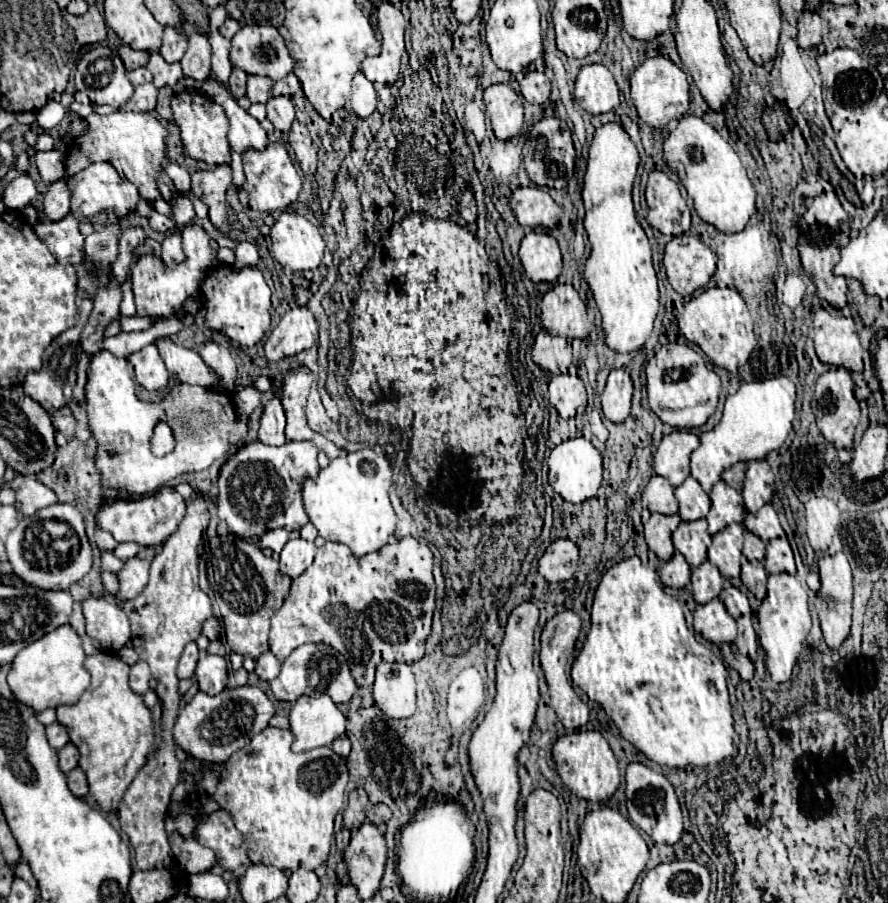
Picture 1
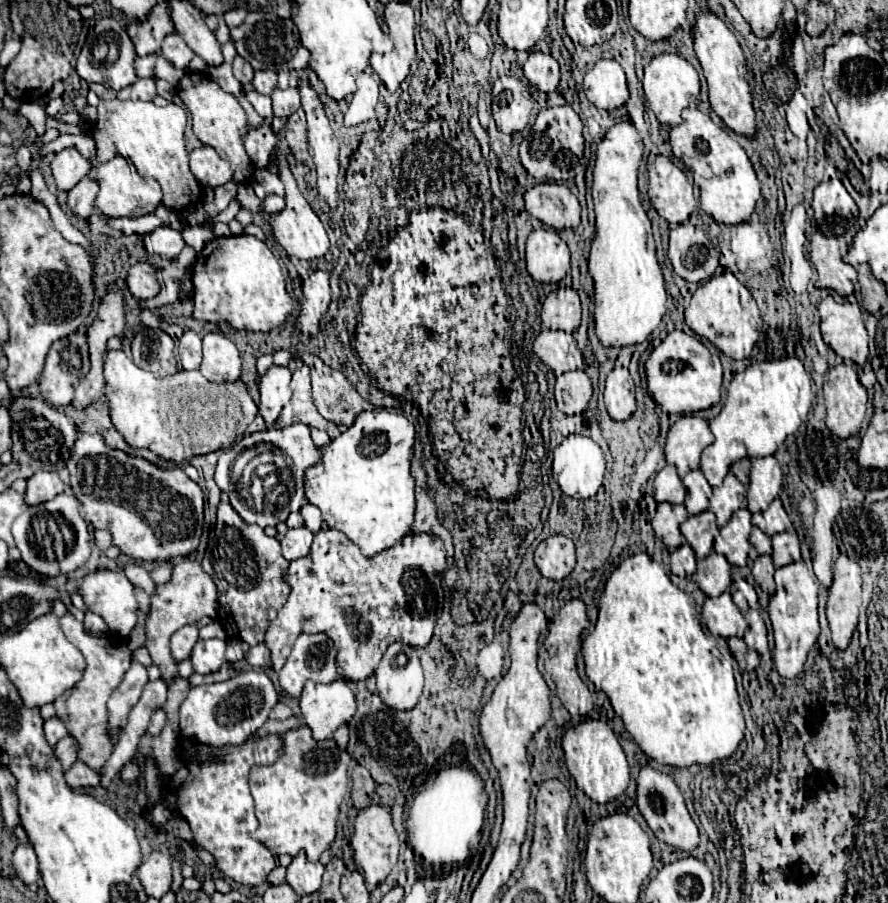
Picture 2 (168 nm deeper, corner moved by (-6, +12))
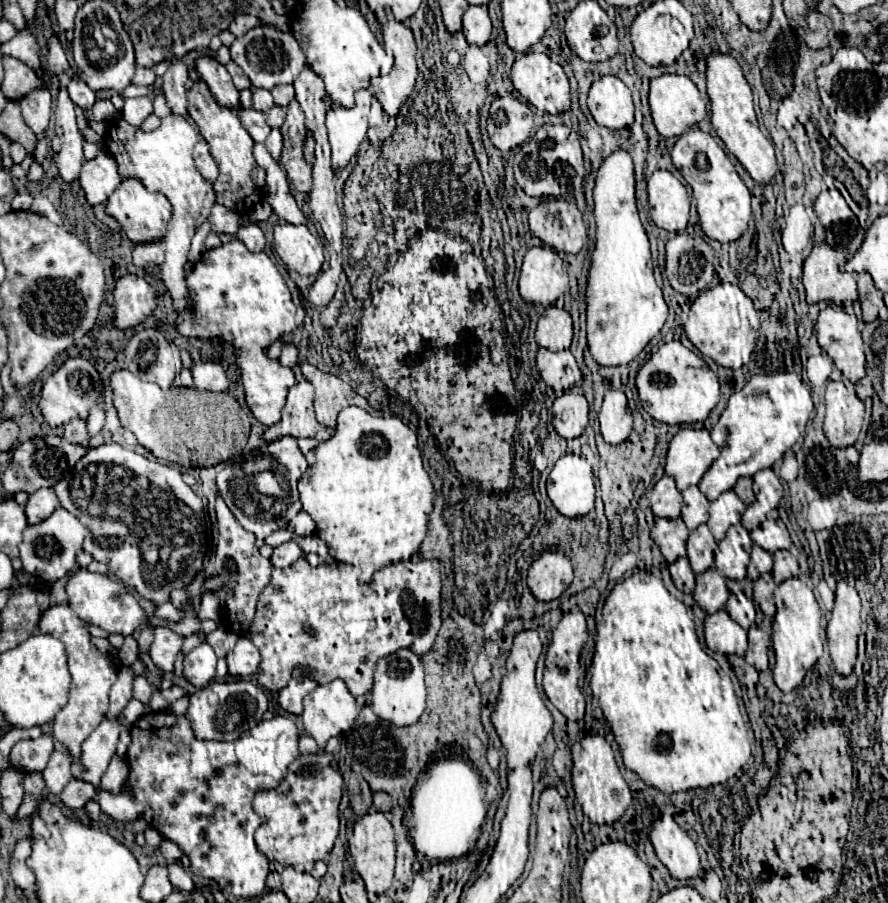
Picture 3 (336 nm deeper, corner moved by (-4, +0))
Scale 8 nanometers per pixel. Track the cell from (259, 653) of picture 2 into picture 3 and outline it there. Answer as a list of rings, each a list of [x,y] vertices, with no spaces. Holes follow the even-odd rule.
[[[240,636],[238,638],[238,644],[234,646],[234,650],[228,652],[226,660],[228,660],[228,672],[232,676],[248,678],[248,676],[254,676],[256,674],[262,658],[260,658],[260,652],[250,642],[250,638]]]

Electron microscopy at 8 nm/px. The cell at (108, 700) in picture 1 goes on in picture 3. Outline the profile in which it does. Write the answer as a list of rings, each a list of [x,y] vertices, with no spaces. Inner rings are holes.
[[[58,604],[48,608],[40,618],[40,632],[56,636],[60,642],[64,642],[68,652],[68,668],[72,674],[70,684],[70,700],[68,704],[56,714],[54,718],[54,738],[60,740],[66,750],[72,754],[72,758],[80,758],[80,746],[82,742],[96,730],[100,720],[104,720],[108,712],[108,694],[110,686],[116,682],[118,668],[112,662],[108,654],[102,654],[92,642],[90,632],[86,628],[86,622],[80,620],[68,604]]]

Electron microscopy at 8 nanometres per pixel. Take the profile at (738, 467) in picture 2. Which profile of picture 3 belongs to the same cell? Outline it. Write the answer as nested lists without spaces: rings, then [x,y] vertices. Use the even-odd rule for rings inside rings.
[[[750,476],[738,478],[738,482],[736,482],[736,486],[734,486],[734,492],[740,496],[740,500],[744,500],[744,504],[752,504],[752,500],[754,500],[752,478],[750,478]]]

